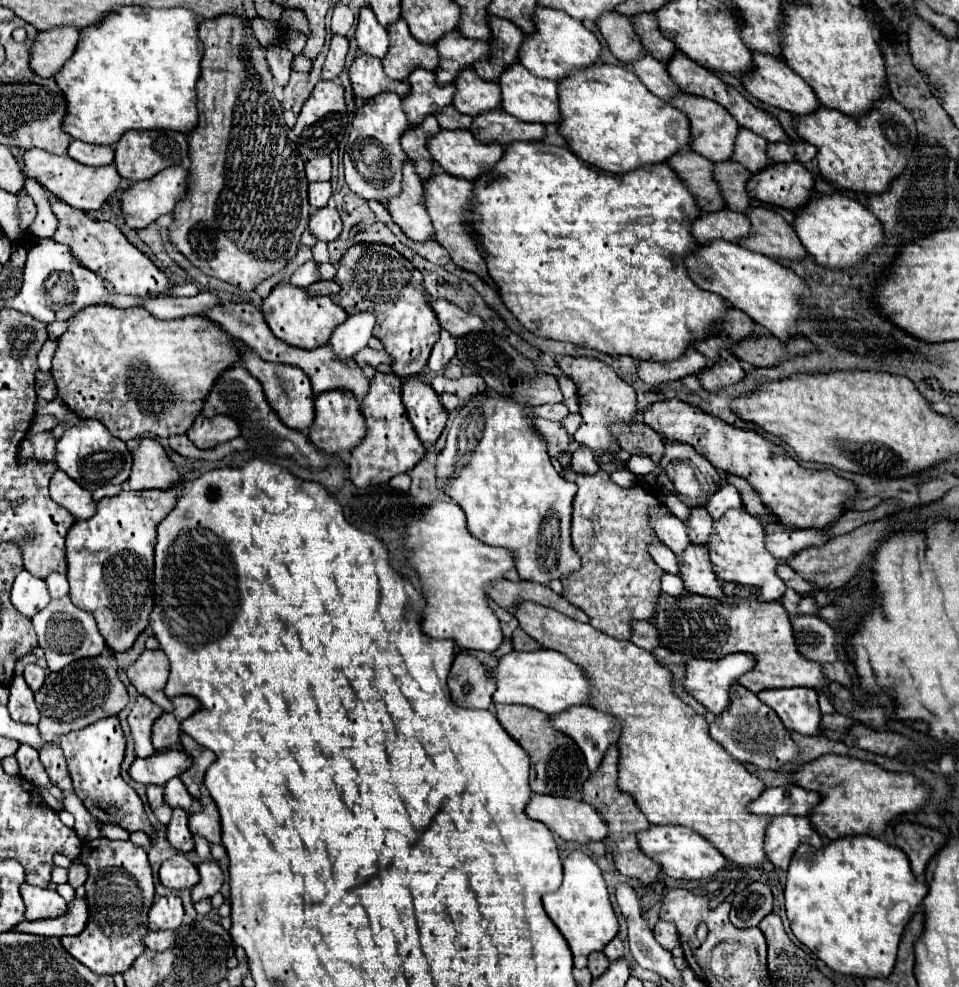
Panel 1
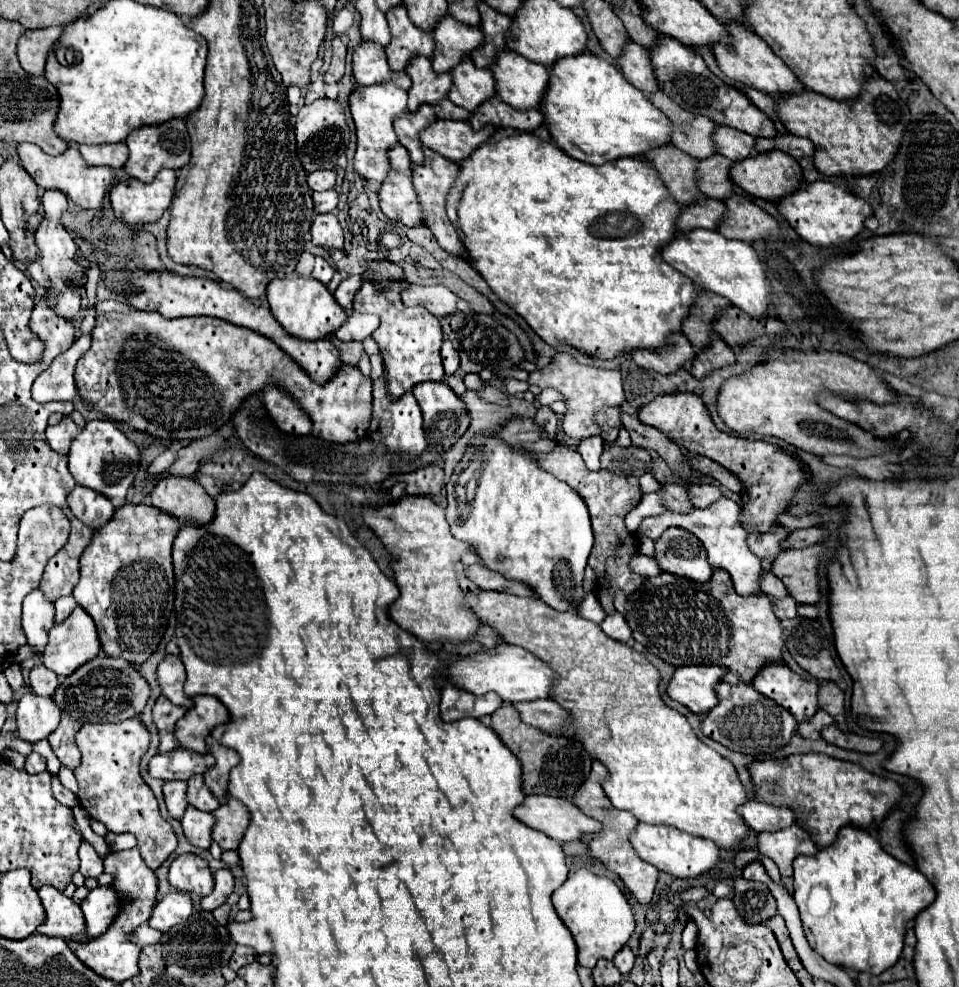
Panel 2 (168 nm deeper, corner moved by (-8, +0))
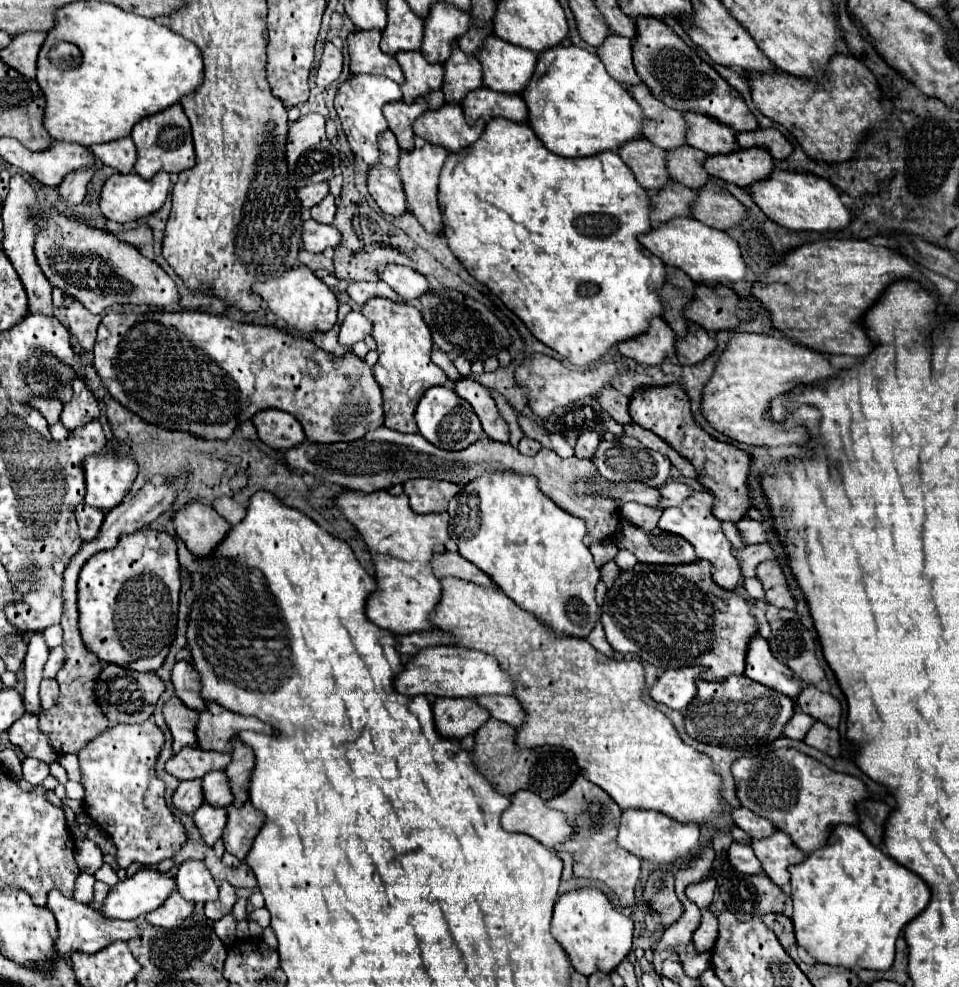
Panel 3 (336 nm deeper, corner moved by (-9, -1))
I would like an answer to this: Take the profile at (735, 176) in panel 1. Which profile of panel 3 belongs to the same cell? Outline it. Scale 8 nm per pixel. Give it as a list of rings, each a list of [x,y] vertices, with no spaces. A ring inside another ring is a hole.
[[[692,146],[674,148],[668,152],[668,172],[676,182],[680,182],[692,190],[700,190],[710,180],[708,172],[704,170],[706,158],[708,158],[708,154],[692,148]]]

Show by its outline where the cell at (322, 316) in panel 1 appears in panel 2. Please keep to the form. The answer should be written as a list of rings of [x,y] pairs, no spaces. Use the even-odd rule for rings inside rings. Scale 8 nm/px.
[[[293,273],[283,279],[273,279],[267,285],[267,299],[269,299],[271,313],[283,325],[283,329],[287,333],[291,333],[293,337],[299,337],[305,341],[329,337],[347,319],[345,311],[337,305],[335,297],[329,293],[329,289],[313,277],[299,277]]]

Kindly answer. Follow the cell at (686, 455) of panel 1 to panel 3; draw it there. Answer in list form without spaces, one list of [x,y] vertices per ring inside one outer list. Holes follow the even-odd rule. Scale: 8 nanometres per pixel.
[[[604,388],[604,390],[600,392],[600,396],[598,396],[598,402],[600,402],[600,406],[602,406],[616,422],[620,422],[620,424],[630,424],[630,422],[632,422],[630,412],[628,412],[630,400],[628,400],[624,394],[620,394],[618,390],[614,390],[614,388]]]

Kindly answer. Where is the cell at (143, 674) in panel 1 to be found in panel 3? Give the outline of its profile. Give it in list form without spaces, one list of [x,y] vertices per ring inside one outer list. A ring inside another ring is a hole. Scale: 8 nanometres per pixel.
[[[180,660],[172,668],[172,684],[176,696],[190,706],[192,710],[202,712],[206,708],[206,702],[200,698],[200,676],[194,670],[194,666],[186,660]]]

